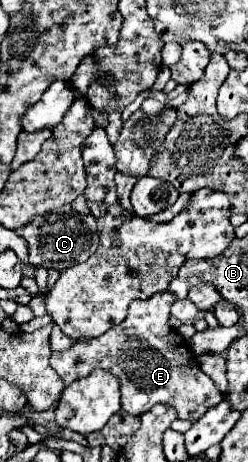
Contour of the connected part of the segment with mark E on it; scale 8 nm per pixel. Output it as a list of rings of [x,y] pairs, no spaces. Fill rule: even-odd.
[[[169,291],[155,293],[153,297],[149,297],[145,301],[133,301],[129,305],[129,313],[127,313],[125,321],[121,321],[113,329],[105,331],[101,337],[95,337],[93,341],[75,341],[73,347],[69,347],[61,353],[53,353],[51,367],[57,371],[57,375],[63,379],[65,385],[71,385],[73,381],[77,381],[81,377],[87,377],[91,373],[91,367],[101,367],[101,369],[113,373],[121,381],[121,407],[129,415],[141,415],[141,413],[149,411],[153,405],[165,403],[177,411],[179,419],[197,421],[209,407],[215,407],[217,403],[221,403],[223,395],[217,389],[217,385],[199,369],[195,355],[189,353],[187,341],[181,339],[181,335],[169,327],[169,323],[167,323],[169,309],[175,301],[177,299]],[[187,383],[191,385],[191,389],[183,389],[183,385],[187,385]]]

